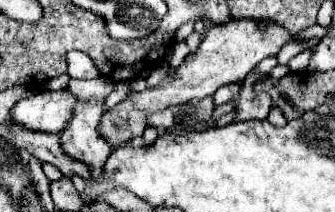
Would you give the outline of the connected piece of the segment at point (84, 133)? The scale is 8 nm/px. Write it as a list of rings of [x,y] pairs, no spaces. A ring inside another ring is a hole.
[[[97,77],[97,79],[71,79],[69,87],[67,87],[79,99],[79,103],[75,107],[73,121],[63,129],[61,145],[71,157],[79,159],[81,163],[85,163],[89,167],[93,181],[101,181],[103,179],[103,165],[105,165],[107,157],[113,151],[97,133],[97,125],[99,125],[99,119],[103,115],[103,99],[113,91],[113,87],[115,85],[111,81],[103,81],[101,77]]]

